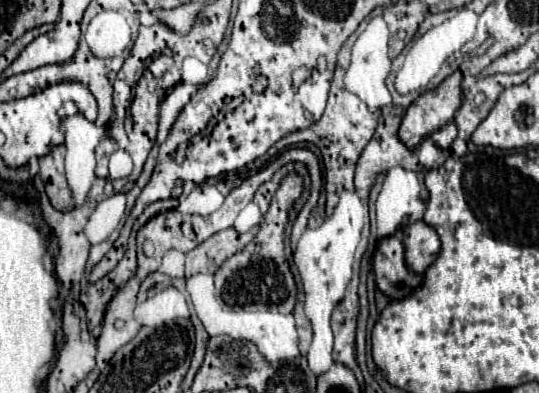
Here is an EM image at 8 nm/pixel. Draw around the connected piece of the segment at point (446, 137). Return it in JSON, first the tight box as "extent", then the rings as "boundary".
{"extent":[432,123,456,149],"boundary":[[[448,123],[448,125],[442,127],[440,131],[432,133],[432,141],[434,141],[436,147],[440,147],[440,149],[448,149],[454,139],[456,139],[456,125],[454,125],[454,123]]]}

